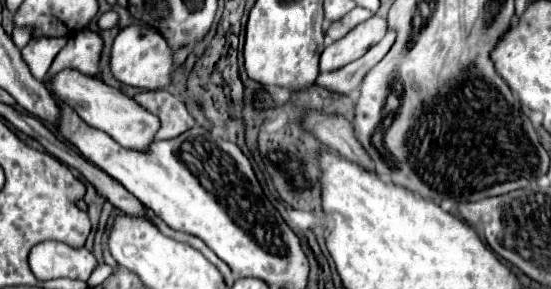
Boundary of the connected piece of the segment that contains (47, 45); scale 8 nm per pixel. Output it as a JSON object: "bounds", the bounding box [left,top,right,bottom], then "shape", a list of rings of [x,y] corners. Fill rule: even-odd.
{"bounds":[21,38,67,80],"shape":[[[41,38],[41,40],[31,40],[23,50],[21,56],[27,62],[31,74],[37,80],[43,80],[53,58],[57,56],[57,52],[63,48],[67,40],[65,38]]]}

